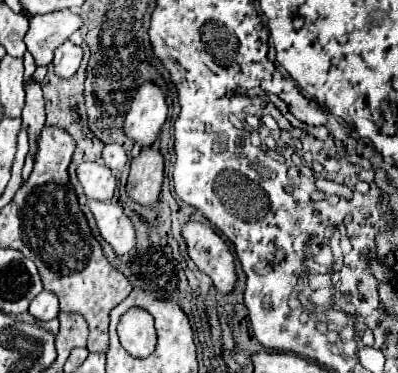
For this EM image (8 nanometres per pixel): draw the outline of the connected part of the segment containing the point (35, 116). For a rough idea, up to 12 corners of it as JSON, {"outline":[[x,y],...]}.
{"outline":[[39,84],[25,86],[23,126],[29,150],[37,152],[35,136],[45,124],[45,102]]}

